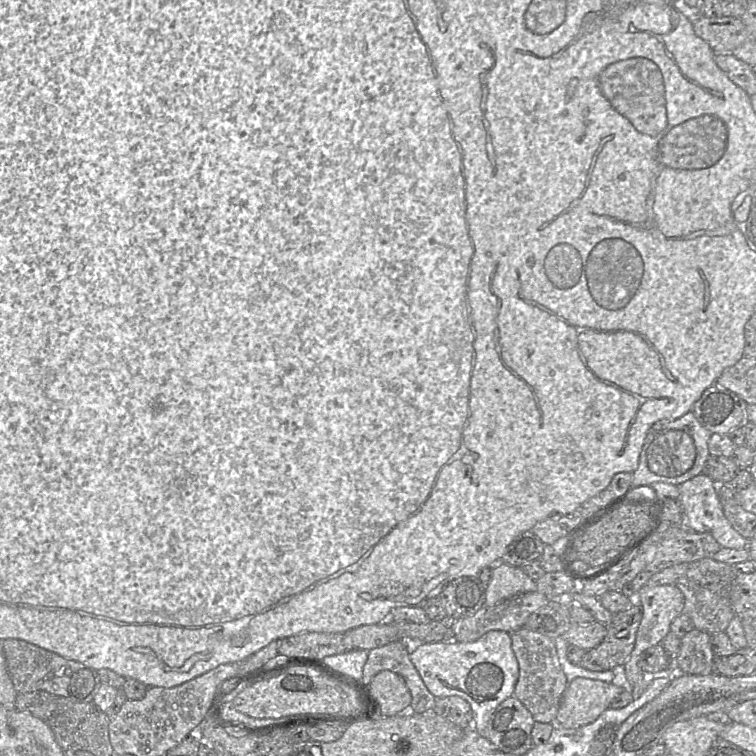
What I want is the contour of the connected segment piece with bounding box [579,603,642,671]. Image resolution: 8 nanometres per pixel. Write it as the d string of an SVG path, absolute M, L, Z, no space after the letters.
M637 603L614 614L607 624L603 641L586 652L579 666L590 671L607 671L624 666L633 651L641 619L642 609Z

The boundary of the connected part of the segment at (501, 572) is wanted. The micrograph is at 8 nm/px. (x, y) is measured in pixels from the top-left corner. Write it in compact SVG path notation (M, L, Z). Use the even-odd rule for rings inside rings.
M501 559L489 567L493 570L483 607L491 608L510 598L536 591L536 581L528 577L521 568L506 565Z

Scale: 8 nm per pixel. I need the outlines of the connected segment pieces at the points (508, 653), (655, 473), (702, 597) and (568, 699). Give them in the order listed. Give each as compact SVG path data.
M498 630L487 632L474 642L451 640L420 644L410 653L410 660L435 697L459 696L469 703L473 713L473 729L486 738L491 713L513 695L519 676L511 635Z
M692 412L677 419L664 419L650 429L642 447L639 464L632 473L632 487L669 483L679 486L703 473L710 457L708 441L713 433L703 427Z
M710 557L690 563L690 567L676 586L684 596L683 614L691 618L696 629L710 635L725 632L735 617L731 601L730 590L738 572L733 565L716 561Z
M578 677L570 681L562 695L558 712L552 720L554 729L579 728L594 722L611 703L625 690L626 686L618 686L605 681Z

